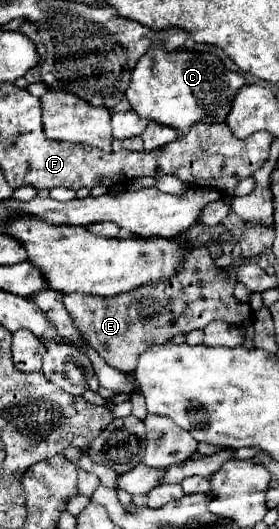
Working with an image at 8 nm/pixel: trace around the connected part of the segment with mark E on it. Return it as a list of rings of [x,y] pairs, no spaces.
[[[194,247],[186,259],[186,267],[174,277],[158,283],[148,283],[132,293],[122,293],[116,297],[88,297],[72,293],[64,297],[64,307],[68,309],[76,329],[84,333],[84,339],[94,347],[100,357],[114,369],[134,371],[134,361],[152,345],[168,343],[178,333],[188,333],[192,329],[204,329],[210,321],[228,323],[252,323],[250,305],[234,297],[236,277],[220,269],[212,255],[204,247]]]

